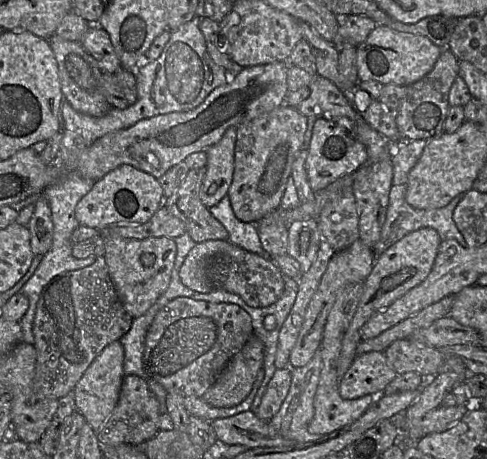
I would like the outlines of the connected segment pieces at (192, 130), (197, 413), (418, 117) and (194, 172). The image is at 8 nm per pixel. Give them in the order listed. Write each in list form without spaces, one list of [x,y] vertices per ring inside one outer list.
[[[287,62],[244,67],[225,85],[215,88],[199,106],[192,110],[171,112],[143,119],[127,129],[118,130],[97,139],[81,153],[77,171],[86,179],[98,181],[121,165],[130,165],[159,179],[171,167],[184,161],[188,155],[207,151],[218,143],[228,128],[238,127],[283,105],[288,93],[287,70]]]
[[[264,370],[257,372],[252,389],[248,396],[238,405],[229,408],[216,408],[207,404],[201,397],[188,396],[184,398],[184,406],[190,416],[213,421],[220,418],[227,418],[241,412],[251,410],[252,402],[264,379]]]
[[[444,48],[433,69],[422,79],[409,85],[384,85],[378,100],[394,118],[402,139],[430,141],[444,132],[444,121],[450,108],[449,91],[458,75],[459,60]]]
[[[206,166],[190,169],[178,189],[163,204],[184,223],[186,232],[196,243],[229,239],[226,228],[199,198],[206,171]]]

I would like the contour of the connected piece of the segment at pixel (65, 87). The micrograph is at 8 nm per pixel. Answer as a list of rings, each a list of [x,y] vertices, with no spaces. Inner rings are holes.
[[[55,34],[48,41],[58,63],[64,99],[77,112],[94,117],[105,115],[111,108],[111,105],[105,97],[104,72],[99,68],[96,60],[84,49],[79,41],[65,40]]]

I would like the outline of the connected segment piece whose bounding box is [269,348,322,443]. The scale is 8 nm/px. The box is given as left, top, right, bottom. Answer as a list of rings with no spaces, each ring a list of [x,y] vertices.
[[[319,350],[302,367],[291,367],[289,391],[270,426],[282,437],[298,443],[312,442],[321,437],[312,434],[308,425],[314,416],[314,396],[322,370]]]

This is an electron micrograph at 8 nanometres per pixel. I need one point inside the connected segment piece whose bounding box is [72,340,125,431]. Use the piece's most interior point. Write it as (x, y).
(96, 394)

